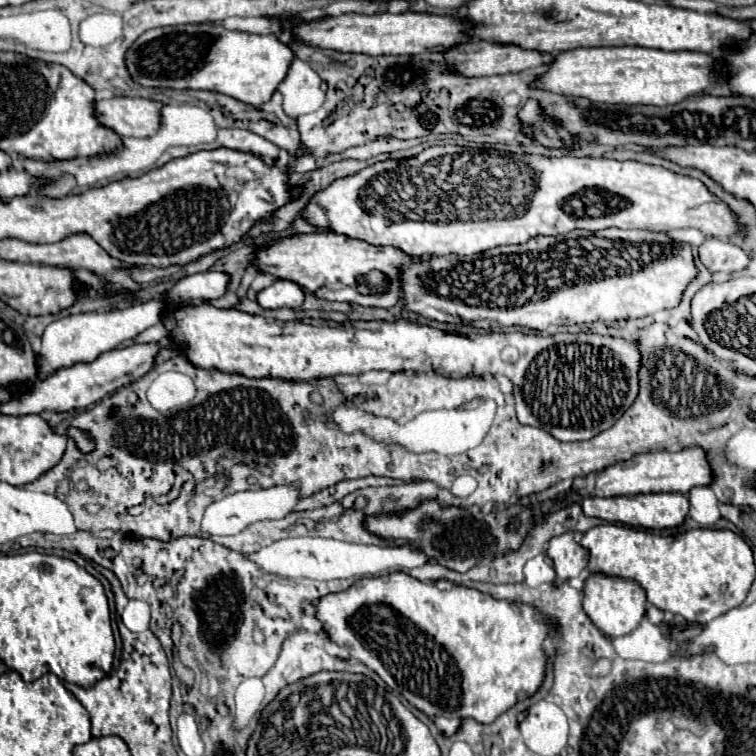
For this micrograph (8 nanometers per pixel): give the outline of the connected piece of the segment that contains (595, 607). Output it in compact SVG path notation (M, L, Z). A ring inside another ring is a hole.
M591 574L585 582L583 588L583 608L591 622L609 638L625 636L631 634L641 620L645 618L647 612L647 596L645 590L631 580L621 580L621 578L609 578L603 574Z

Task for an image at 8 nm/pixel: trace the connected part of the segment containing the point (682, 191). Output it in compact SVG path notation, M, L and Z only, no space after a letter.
M449 144L443 146L443 152L431 150L423 154L425 160L419 156L385 160L331 182L327 188L313 194L309 204L301 210L301 218L319 230L333 230L373 246L395 246L417 258L429 258L433 254L477 254L495 246L525 244L535 236L559 236L577 228L591 232L611 226L651 232L697 228L721 240L729 240L737 230L735 216L729 208L709 194L699 180L673 174L661 166L607 158L517 156L493 148L479 150Z

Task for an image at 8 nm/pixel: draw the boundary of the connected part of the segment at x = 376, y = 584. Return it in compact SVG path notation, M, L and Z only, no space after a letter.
M393 572L393 574L385 574L385 576L377 576L377 578L361 578L357 580L351 588L337 592L337 594L327 594L323 596L323 600L319 600L317 604L317 618L325 624L325 630L329 634L329 638L339 644L339 646L347 646L351 656L357 658L359 662L363 662L367 668L371 668L373 672L379 674L379 678L397 694L403 696L411 706L415 706L417 710L421 710L423 714L427 714L429 718L435 716L445 716L445 718L457 718L457 720L465 720L465 718L473 718L481 724L491 724L499 714L507 712L509 708L513 708L523 692L533 694L541 688L545 674L547 674L547 652L543 650L543 642L547 636L555 636L555 628L559 628L559 624L555 624L555 620L547 620L541 612L537 612L537 608L533 608L531 604L523 604L523 602L509 602L509 600L497 600L493 596L487 596L479 590L473 588L465 588L465 586L453 586L447 592L441 592L435 584L427 584L427 582L419 582L417 578L405 574L405 572Z

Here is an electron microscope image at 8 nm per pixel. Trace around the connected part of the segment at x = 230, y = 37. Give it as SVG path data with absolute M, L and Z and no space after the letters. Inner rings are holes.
M183 24L153 28L139 36L127 52L127 68L131 78L147 88L211 90L261 106L285 80L293 58L293 50L271 34L257 36L215 24Z

